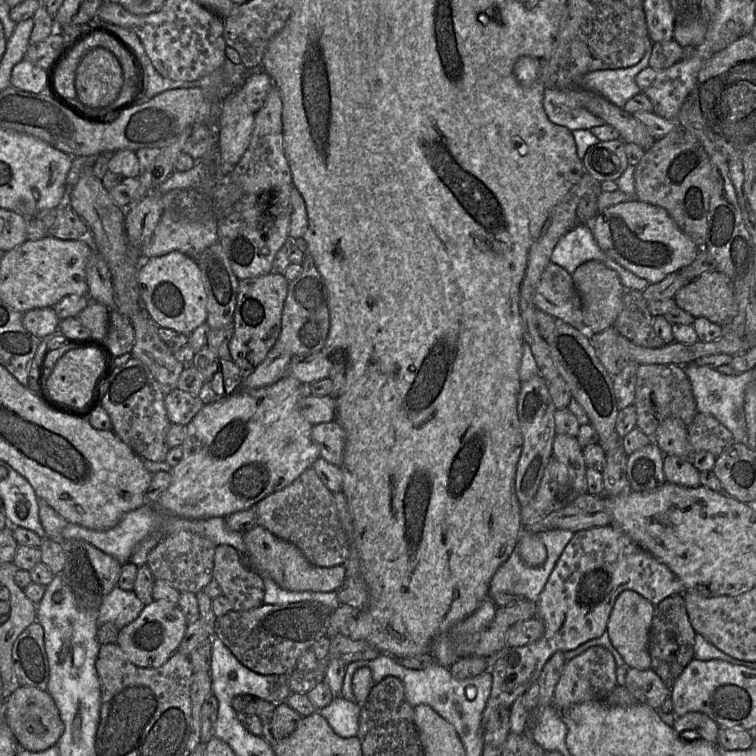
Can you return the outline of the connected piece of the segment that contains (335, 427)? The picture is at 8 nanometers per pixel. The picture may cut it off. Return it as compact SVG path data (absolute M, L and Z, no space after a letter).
M337 421L314 424L312 439L318 445L320 457L327 462L339 466L343 462L346 434L344 428Z

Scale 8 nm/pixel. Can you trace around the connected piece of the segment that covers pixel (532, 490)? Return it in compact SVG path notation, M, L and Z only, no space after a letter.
M540 374L522 382L518 394L517 415L523 445L515 474L515 492L521 508L529 504L536 495L544 470L553 456L553 442L556 435L554 414L556 410L548 390L548 382Z

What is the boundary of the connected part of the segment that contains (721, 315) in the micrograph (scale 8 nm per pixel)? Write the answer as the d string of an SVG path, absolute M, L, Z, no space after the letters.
M708 271L692 279L673 299L694 318L704 317L720 326L730 324L737 313L733 285L718 271Z

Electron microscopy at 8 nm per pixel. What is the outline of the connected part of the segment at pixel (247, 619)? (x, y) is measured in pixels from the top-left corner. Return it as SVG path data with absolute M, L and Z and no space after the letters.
M316 602L262 604L247 610L231 610L217 617L212 637L218 637L241 664L262 675L287 676L299 657L326 636L333 610Z

